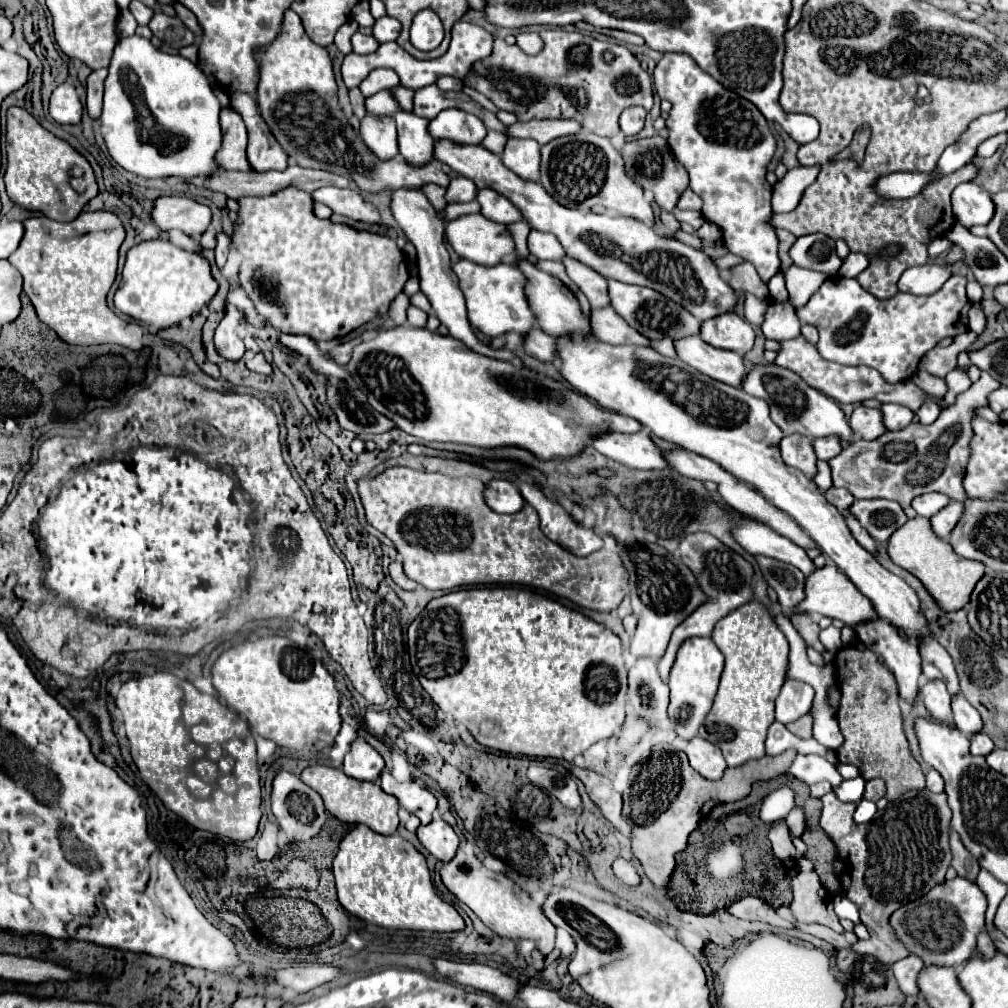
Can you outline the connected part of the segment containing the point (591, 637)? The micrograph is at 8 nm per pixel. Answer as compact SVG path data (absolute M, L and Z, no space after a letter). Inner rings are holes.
M499 586L449 592L431 600L413 620L407 644L413 672L431 700L445 714L465 724L475 740L487 748L571 762L591 744L619 732L625 722L627 670L619 636L585 614L533 590ZM597 664L607 664L615 670L603 672L603 688L589 686L587 670Z

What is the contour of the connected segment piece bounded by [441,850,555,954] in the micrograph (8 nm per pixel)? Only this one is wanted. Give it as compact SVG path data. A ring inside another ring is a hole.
M457 852L453 860L445 862L441 868L441 880L445 888L461 900L465 906L469 906L475 916L491 928L497 936L503 938L529 938L537 944L541 954L549 954L555 948L555 926L543 916L541 906L535 904L527 892L519 890L511 880L499 880L499 876L483 866L483 862L477 856L469 856L465 852Z

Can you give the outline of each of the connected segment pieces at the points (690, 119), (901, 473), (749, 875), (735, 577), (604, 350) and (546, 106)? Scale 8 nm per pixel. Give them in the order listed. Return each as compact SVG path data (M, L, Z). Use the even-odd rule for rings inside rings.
M663 54L653 78L657 94L673 104L667 118L667 142L689 172L689 188L703 200L705 220L723 230L727 250L749 260L767 284L779 272L777 234L771 228L771 186L765 180L765 168L775 154L767 120L755 104L727 90L687 54Z
M981 372L979 382L975 382L967 392L961 392L957 396L957 402L949 408L945 408L939 418L929 424L923 426L919 422L911 422L907 428L897 430L897 432L885 432L883 436L867 442L867 440L855 440L853 444L849 444L839 456L831 458L827 464L831 466L833 472L833 486L843 486L847 488L855 498L887 498L887 500L895 500L899 502L903 508L907 508L911 504L911 500L919 494L927 494L927 492L941 492L951 496L951 500L965 500L965 492L963 492L963 476L965 476L965 466L969 460L969 440L971 440L971 418L975 416L975 408L977 406L987 406L987 396L997 390L1001 384L987 372Z
M755 814L755 830L739 840L717 840L715 834L715 824L711 826L709 820L705 820L693 834L683 852L677 856L677 866L671 878L673 884L669 888L669 896L675 896L681 904L685 904L691 912L697 914L713 914L727 904L733 904L735 900L747 896L749 892L757 892L757 896L763 894L765 884L767 884L767 904L773 908L779 906L789 906L791 904L791 878L789 878L789 868L785 862L777 860L771 850L771 842L767 838L769 824L763 824ZM703 844L709 844L707 850L703 852ZM709 862L719 862L719 866L709 864Z
M695 532L691 536L687 536L681 544L679 544L679 552L683 558L683 564L687 564L687 568L691 568L693 576L699 580L699 588L703 588L703 594L709 598L705 600L691 616L687 616L675 630L671 636L671 642L667 646L665 656L657 662L659 674L663 680L667 680L669 670L673 666L677 648L681 646L681 642L685 638L693 638L693 636L711 636L715 624L727 616L731 610L739 608L741 604L749 602L753 598L753 588L751 588L751 580L753 580L753 564L747 562L741 554L737 554L735 550L727 548L721 540L717 540L715 536L707 534L707 532Z
M591 332L579 334L577 338L573 334L557 338L557 360L559 374L579 394L595 400L607 410L639 420L655 436L707 456L735 478L753 484L771 500L771 504L787 512L815 540L827 558L833 560L873 602L877 614L891 620L891 624L903 630L911 642L917 644L919 638L931 636L915 590L899 576L887 572L871 552L857 544L839 510L833 504L827 504L813 480L783 462L779 452L783 432L771 420L769 404L763 398L711 380L683 364L683 360L661 356L649 346L611 346L597 340Z
M541 30L541 38L545 42L545 48L537 56L529 56L519 50L519 46L509 46L503 38L495 36L491 56L487 56L487 60L477 60L471 66L471 72L463 80L465 86L485 94L499 110L513 112L521 122L533 118L575 118L583 124L585 130L607 138L619 132L617 120L625 108L643 106L645 110L651 110L653 80L625 46L567 30Z

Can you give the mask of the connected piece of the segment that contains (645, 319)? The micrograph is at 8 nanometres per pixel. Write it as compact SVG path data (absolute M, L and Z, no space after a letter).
M607 280L609 284L609 300L611 306L615 308L615 312L627 320L627 324L631 324L631 328L635 328L639 334L647 336L649 340L653 338L683 338L689 334L699 334L699 320L689 314L683 306L679 306L677 302L669 300L667 296L645 288L645 286L631 286L631 284L623 284L623 282L615 282L615 280Z

